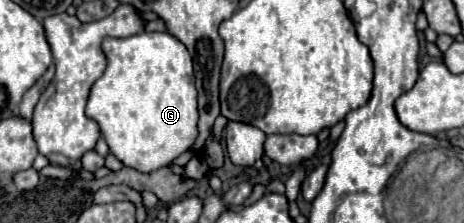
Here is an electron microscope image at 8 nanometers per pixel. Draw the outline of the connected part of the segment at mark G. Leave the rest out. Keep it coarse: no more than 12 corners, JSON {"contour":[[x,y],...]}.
{"contour":[[169,33],[105,39],[85,115],[137,171],[199,137],[193,59]]}

